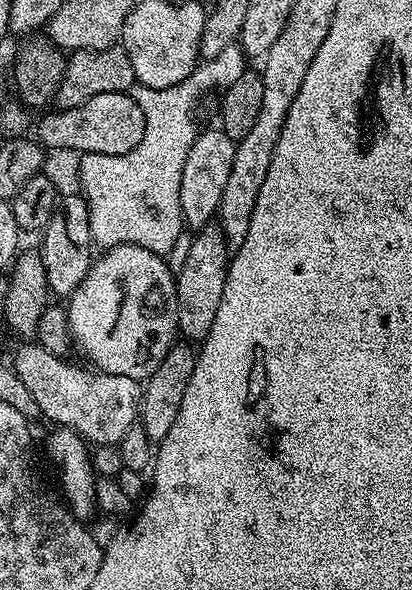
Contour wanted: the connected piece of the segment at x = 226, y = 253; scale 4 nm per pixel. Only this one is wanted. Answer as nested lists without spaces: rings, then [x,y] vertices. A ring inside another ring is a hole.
[[[210,223],[193,233],[191,252],[187,254],[181,270],[175,274],[177,327],[186,342],[204,342],[207,331],[211,331],[211,323],[215,323],[215,311],[219,311],[219,299],[223,299],[223,283],[227,283],[230,260],[231,251],[220,224]]]

